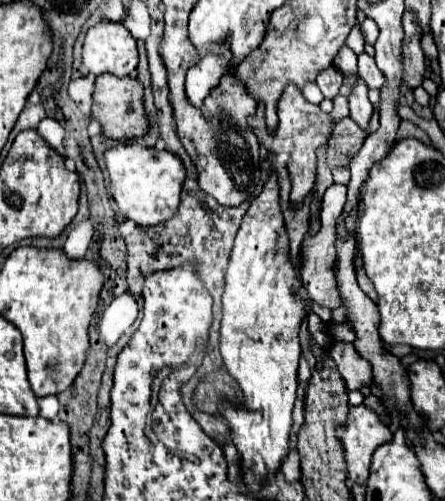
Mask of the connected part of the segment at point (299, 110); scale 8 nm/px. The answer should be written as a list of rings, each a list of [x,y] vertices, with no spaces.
[[[288,84],[282,98],[280,98],[280,106],[278,106],[278,128],[274,134],[268,134],[266,122],[264,122],[264,110],[262,104],[258,102],[256,114],[250,116],[250,126],[254,130],[254,134],[258,136],[260,144],[264,144],[268,150],[272,152],[288,152],[290,160],[288,160],[288,170],[290,170],[290,178],[292,178],[292,192],[290,192],[290,200],[294,206],[298,206],[302,202],[302,198],[312,192],[314,188],[314,176],[316,176],[316,148],[328,142],[328,128],[330,128],[330,116],[326,112],[320,110],[320,106],[310,104],[304,96],[302,90],[298,90],[298,86]]]

